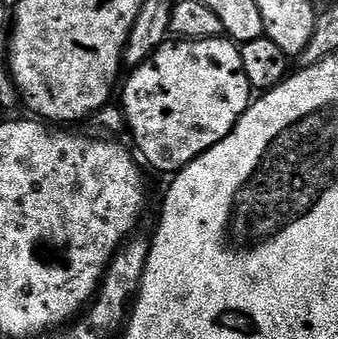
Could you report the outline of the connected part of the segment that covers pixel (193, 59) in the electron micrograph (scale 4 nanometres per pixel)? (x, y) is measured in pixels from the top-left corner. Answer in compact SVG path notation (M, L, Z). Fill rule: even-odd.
M225 36L206 40L174 39L159 46L159 50L151 54L151 58L147 58L128 74L130 76L124 77L123 87L119 92L119 107L125 114L128 135L133 135L138 148L136 151L139 156L141 151L140 159L146 165L149 163L155 171L169 172L168 174L180 172L195 158L211 150L211 146L223 142L223 138L231 134L255 96L255 90L247 82L247 74L243 71L241 49Z

